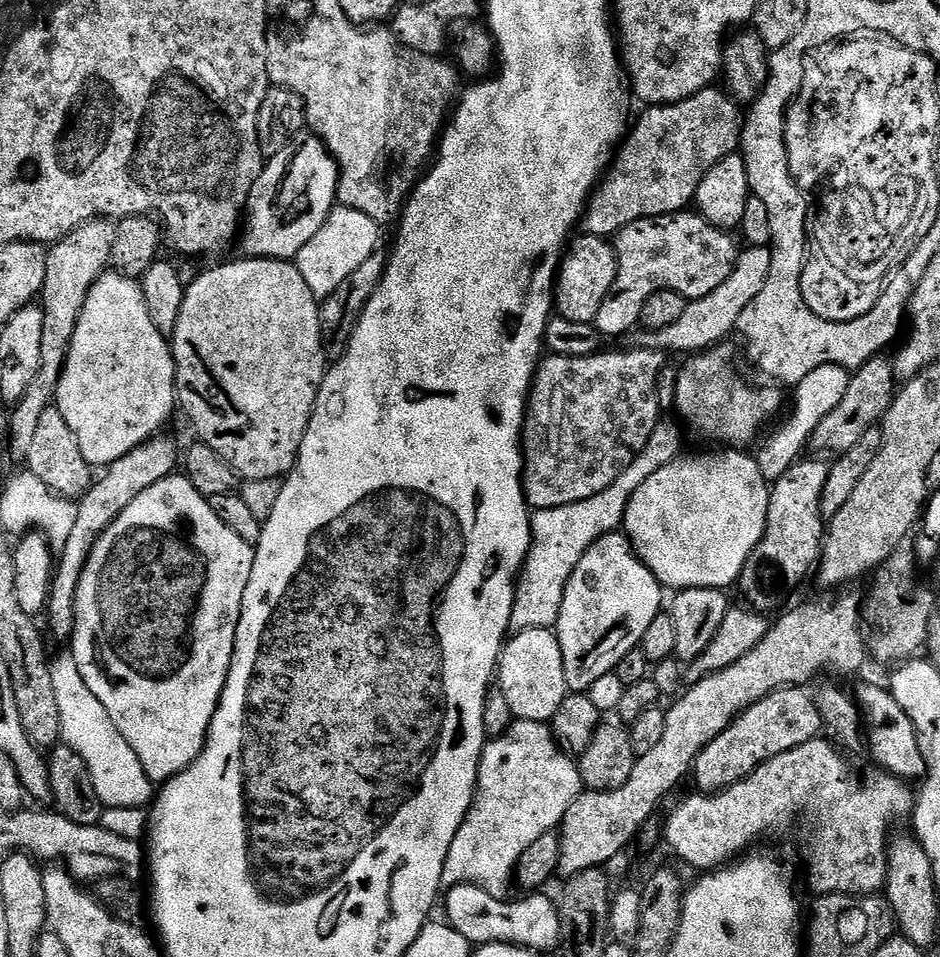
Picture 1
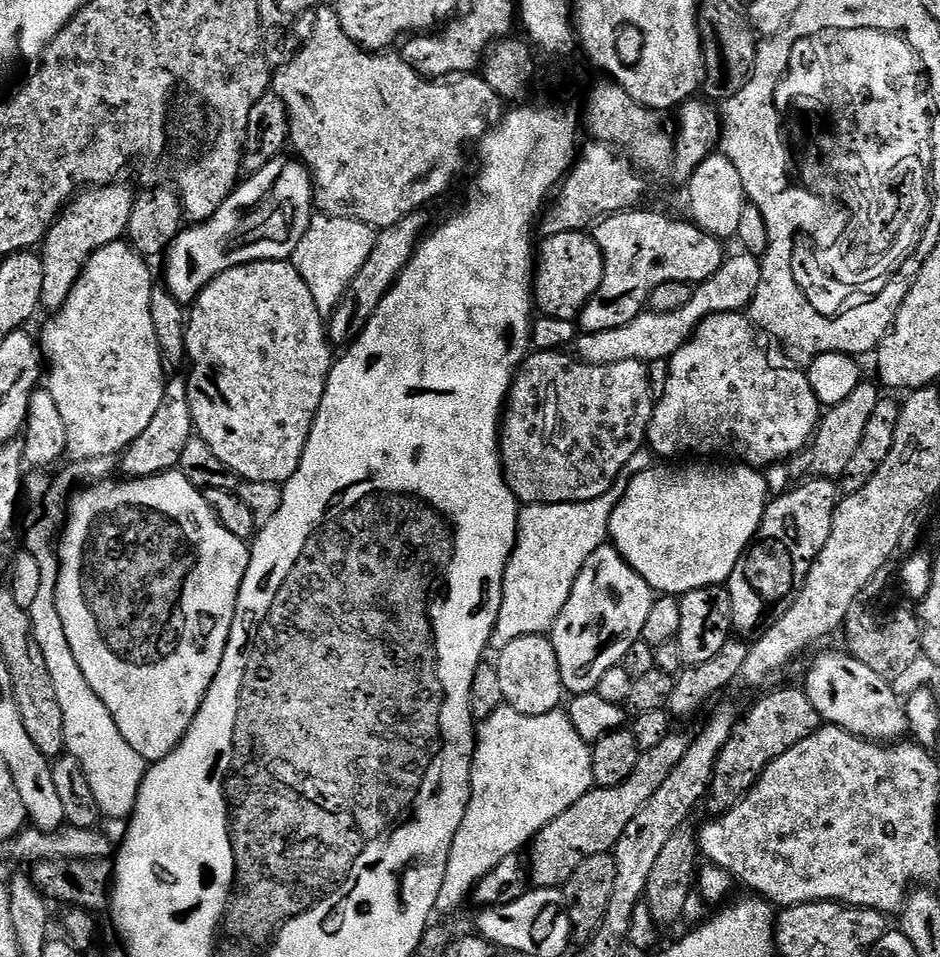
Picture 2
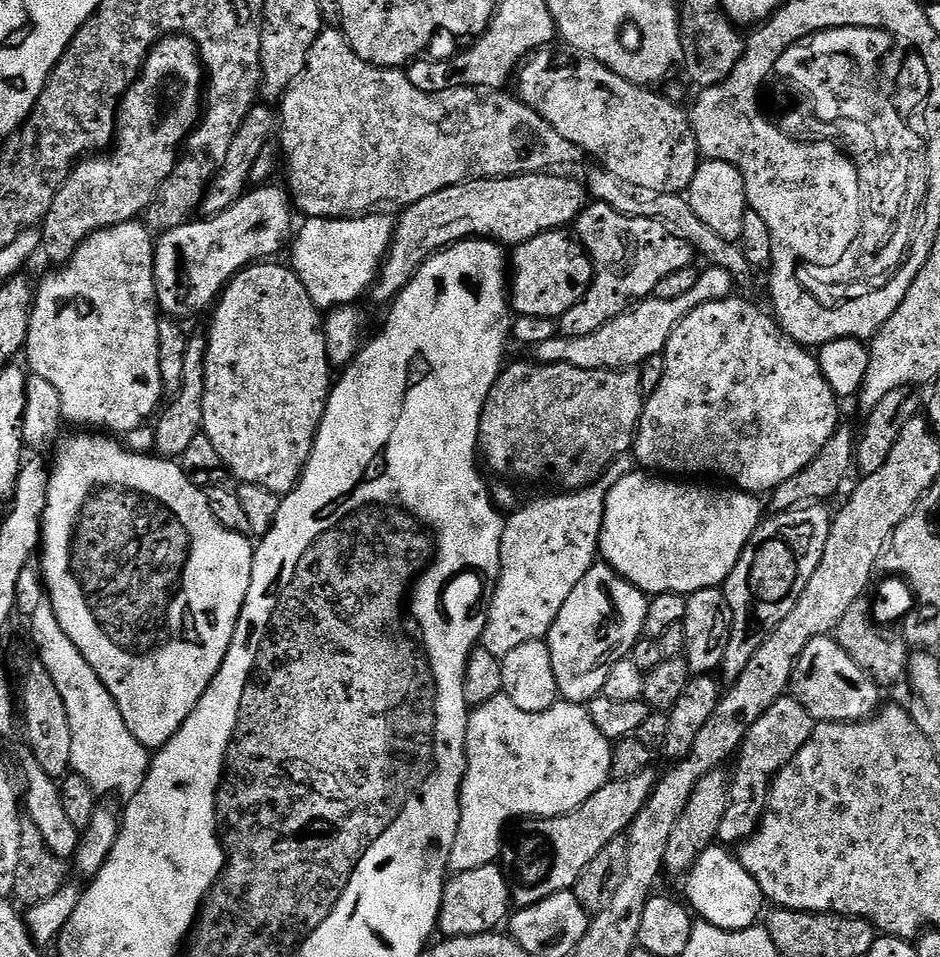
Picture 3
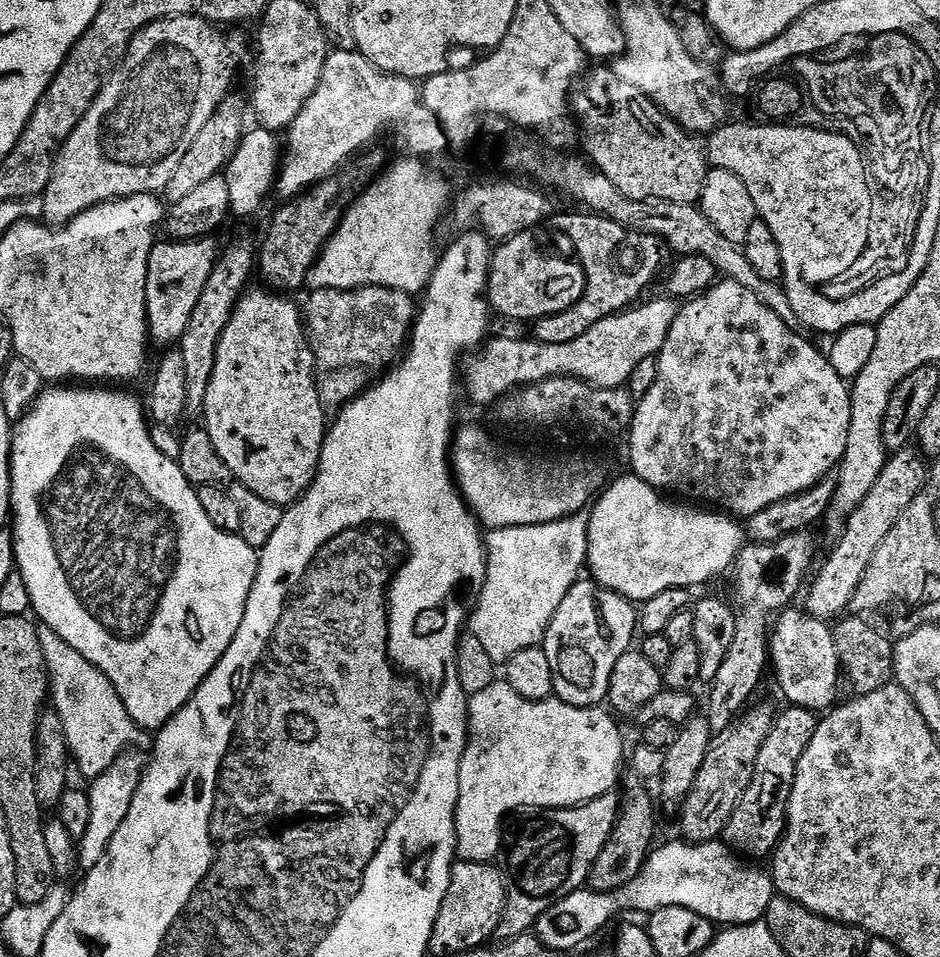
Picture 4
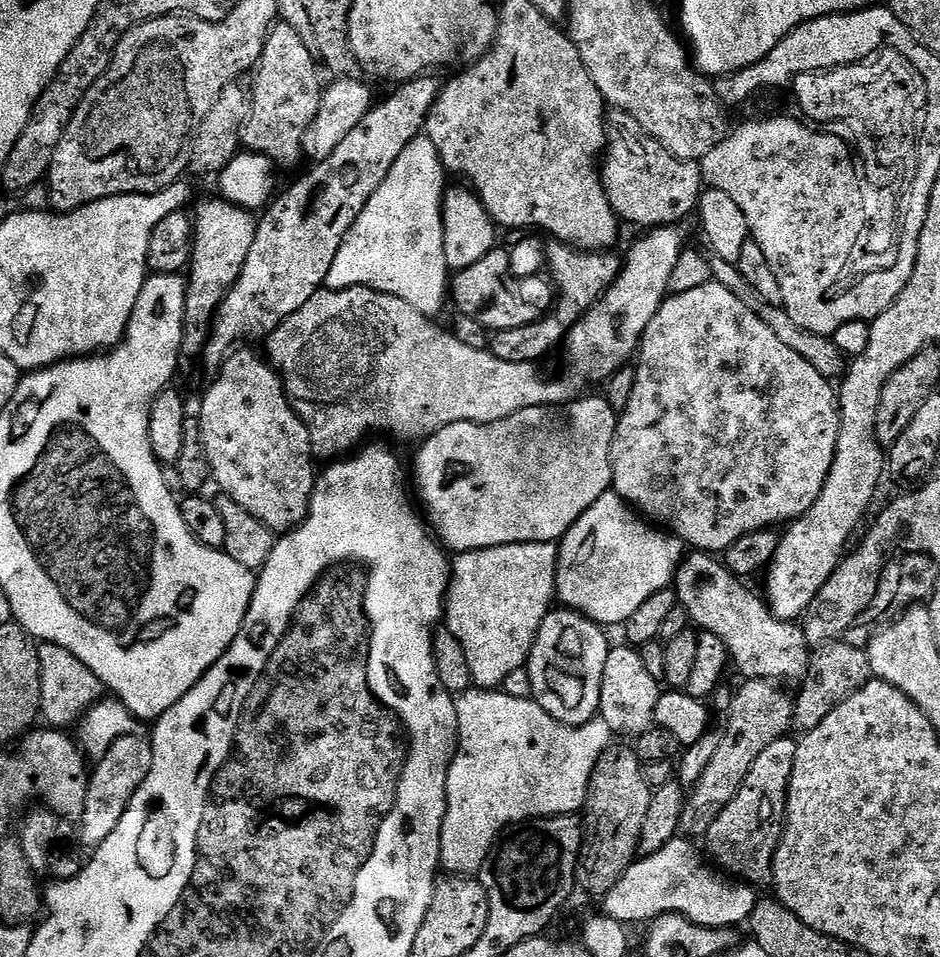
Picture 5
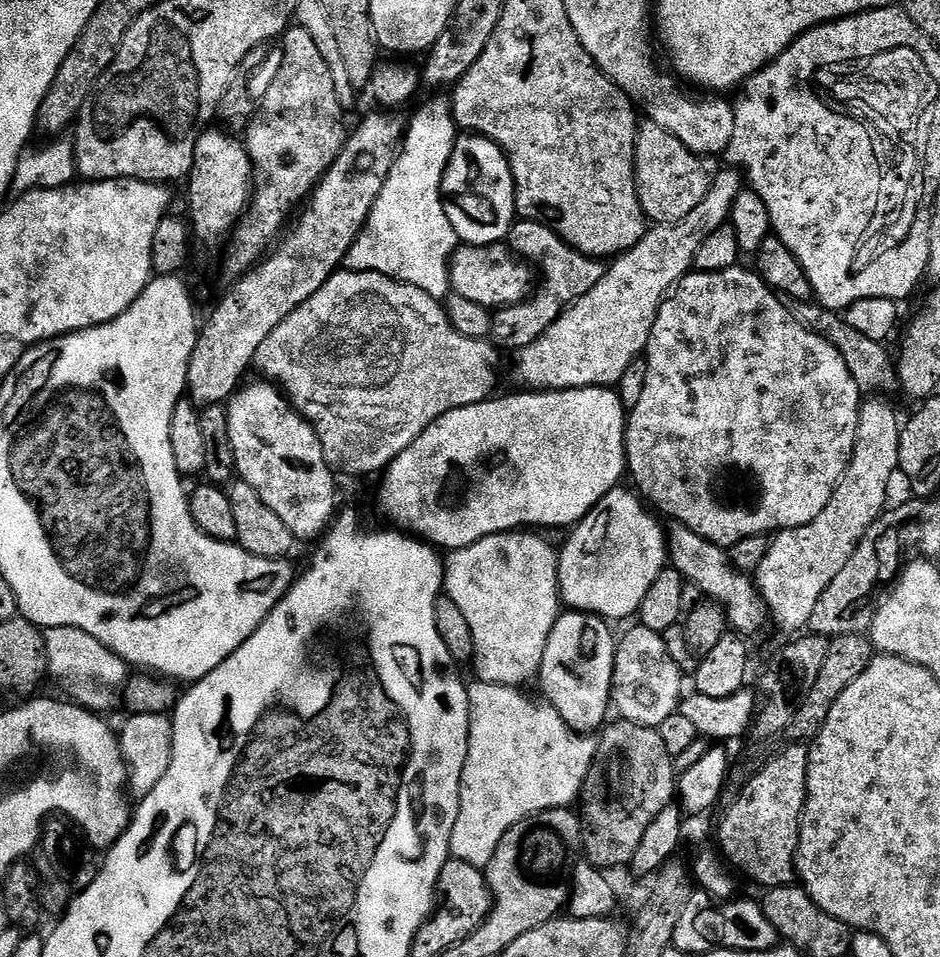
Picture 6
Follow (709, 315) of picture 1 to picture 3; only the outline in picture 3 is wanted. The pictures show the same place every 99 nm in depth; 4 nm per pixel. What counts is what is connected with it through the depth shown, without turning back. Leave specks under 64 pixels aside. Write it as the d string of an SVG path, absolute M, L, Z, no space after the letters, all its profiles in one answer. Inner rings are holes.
M705 267L700 272L697 285L681 297L673 300L642 300L629 312L623 312L618 318L606 322L602 330L586 334L586 338L566 338L557 334L550 342L542 342L534 349L535 359L541 364L569 364L582 370L635 369L650 358L663 353L670 334L674 334L674 330L680 325L682 318L686 318L686 314L694 314L694 310L706 302L727 300L733 295L734 285L735 279L726 269Z

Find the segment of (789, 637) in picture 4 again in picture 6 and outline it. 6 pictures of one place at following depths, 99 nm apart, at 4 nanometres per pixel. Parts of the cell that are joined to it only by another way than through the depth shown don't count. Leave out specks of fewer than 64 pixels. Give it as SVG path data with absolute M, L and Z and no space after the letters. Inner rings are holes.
M699 538L693 539L691 542L693 544L671 545L670 560L671 563L676 563L673 564L675 571L679 572L687 583L696 584L705 597L711 598L716 604L721 605L727 616L727 623L737 633L743 634L745 637L754 635L763 626L764 620L766 624L766 609L755 583L747 575L734 574L727 555L717 545Z

